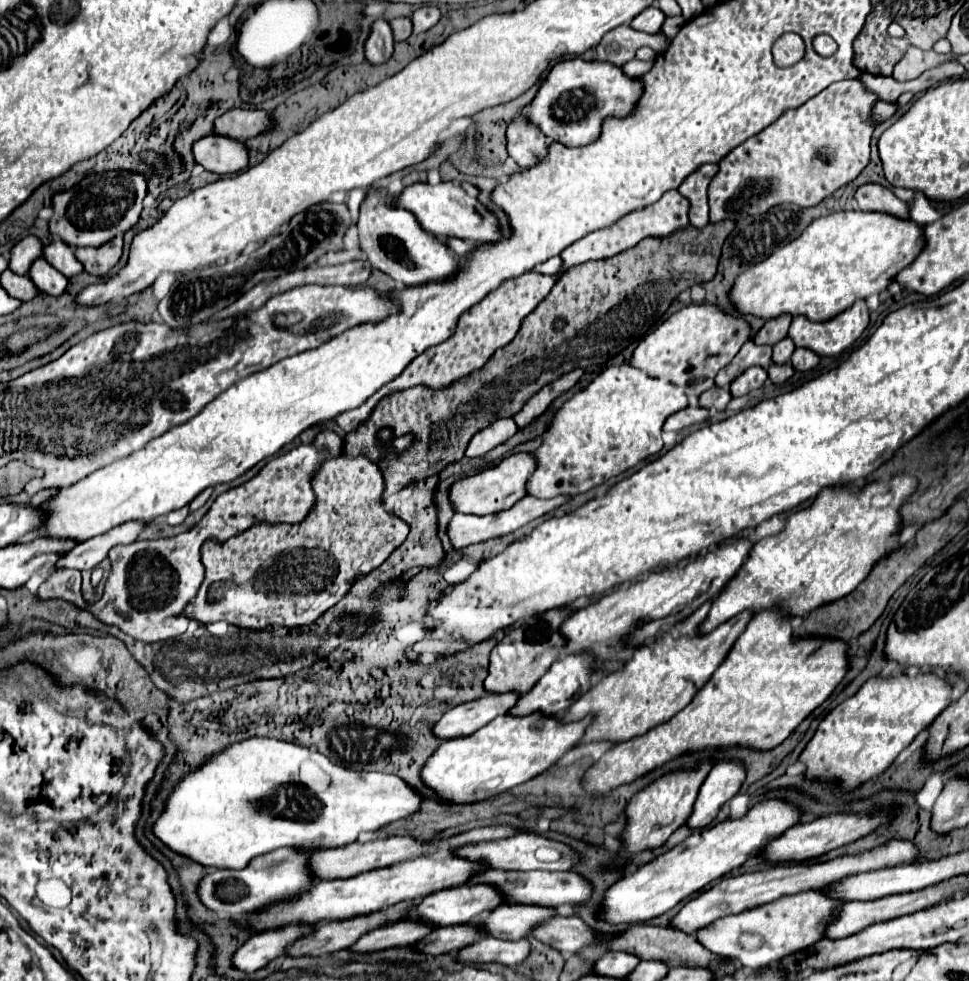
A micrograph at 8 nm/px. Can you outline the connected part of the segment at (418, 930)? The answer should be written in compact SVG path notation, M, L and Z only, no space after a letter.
M391 923L391 925L383 925L379 929L373 929L365 935L361 935L349 949L353 953L373 953L373 951L383 951L383 949L391 949L391 947L405 947L411 945L419 939L423 939L427 933L431 933L433 929L423 925L423 923Z

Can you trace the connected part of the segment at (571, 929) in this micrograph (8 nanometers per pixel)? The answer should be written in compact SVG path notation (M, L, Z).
M557 915L555 919L549 919L547 923L535 927L535 931L531 931L531 933L535 939L551 945L553 949L569 951L569 953L575 953L581 947L601 941L601 937L597 937L593 931L589 931L585 921L579 919L577 915L569 915L569 917Z

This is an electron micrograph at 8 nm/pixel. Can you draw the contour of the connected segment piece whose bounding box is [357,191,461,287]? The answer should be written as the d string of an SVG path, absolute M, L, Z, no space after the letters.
M373 191L361 203L361 215L357 221L361 249L367 253L373 269L389 275L397 285L415 287L425 283L447 281L455 277L461 267L461 261L451 255L447 243L421 229L415 215L407 209L393 205L393 195L383 195Z

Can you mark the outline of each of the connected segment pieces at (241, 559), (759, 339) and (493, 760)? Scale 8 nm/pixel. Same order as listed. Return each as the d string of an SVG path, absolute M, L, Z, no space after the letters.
M343 453L327 459L313 479L313 489L317 495L317 505L299 525L259 523L257 527L251 527L227 543L219 545L215 541L207 541L201 553L205 579L197 595L187 603L183 617L195 619L203 625L213 621L227 621L229 625L255 631L265 629L267 625L309 625L345 597L355 577L379 567L395 551L395 547L405 541L409 527L383 509L383 503L379 501L383 493L383 475L369 459L349 457Z
M781 315L777 319L767 321L761 327L761 331L753 337L753 343L755 345L775 345L775 343L779 343L781 339L787 337L789 323L791 323L791 315Z
M539 713L527 717L499 715L475 731L475 735L441 743L431 759L423 765L421 781L433 795L447 805L469 805L501 795L547 771L583 737L589 719L561 723L559 717L543 717Z

